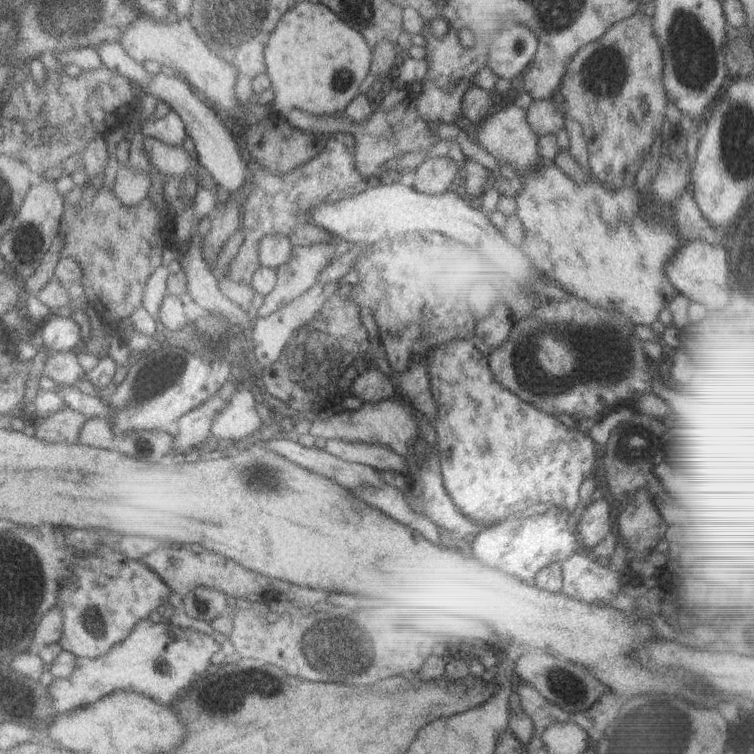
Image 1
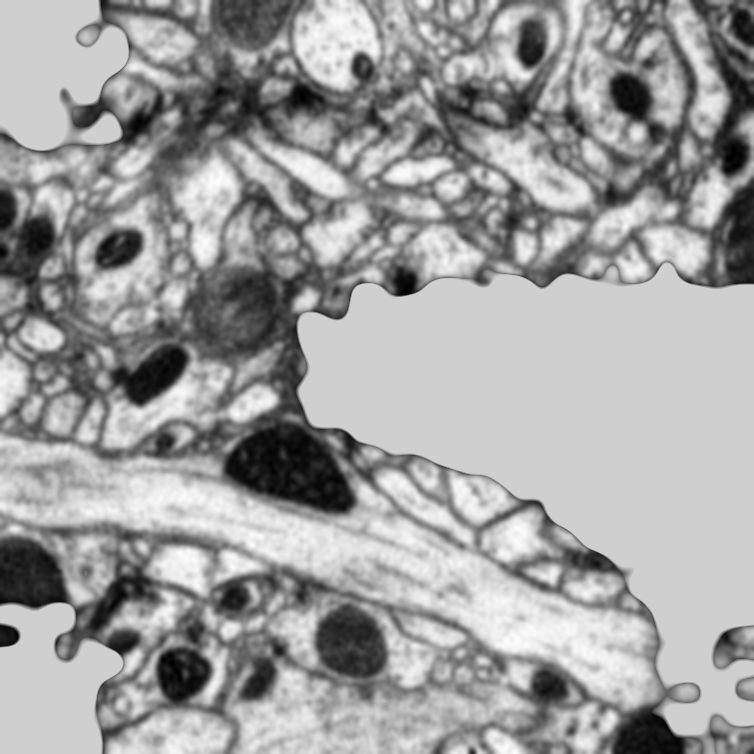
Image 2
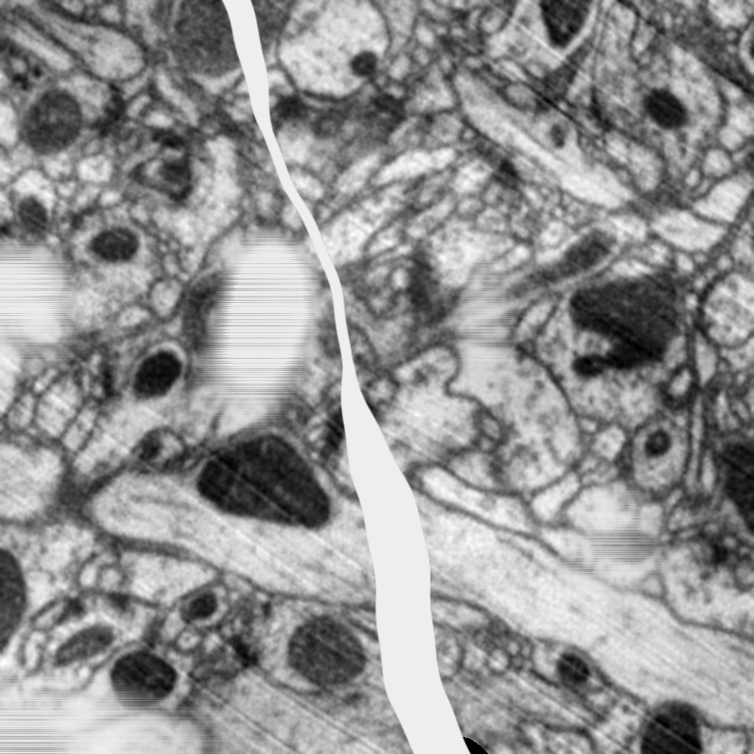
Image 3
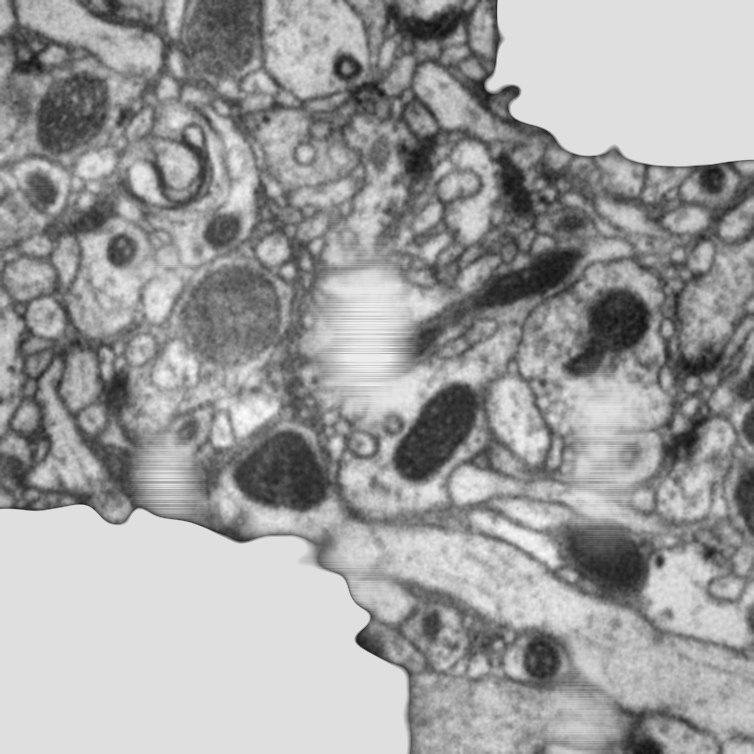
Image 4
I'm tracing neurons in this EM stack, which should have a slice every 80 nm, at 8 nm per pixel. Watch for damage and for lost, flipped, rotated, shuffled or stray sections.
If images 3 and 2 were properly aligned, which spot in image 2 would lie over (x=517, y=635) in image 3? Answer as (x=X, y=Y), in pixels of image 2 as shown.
(x=485, y=647)

